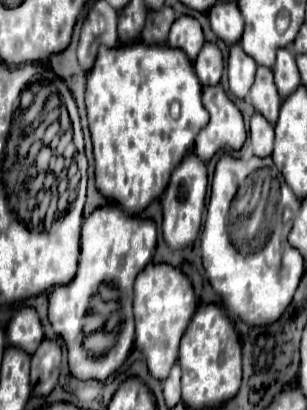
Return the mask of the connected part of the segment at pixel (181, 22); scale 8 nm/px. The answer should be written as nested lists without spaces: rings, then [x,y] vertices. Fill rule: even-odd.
[[[180,16],[174,20],[170,34],[168,34],[168,46],[182,48],[190,60],[196,58],[204,44],[202,26],[194,16]]]

